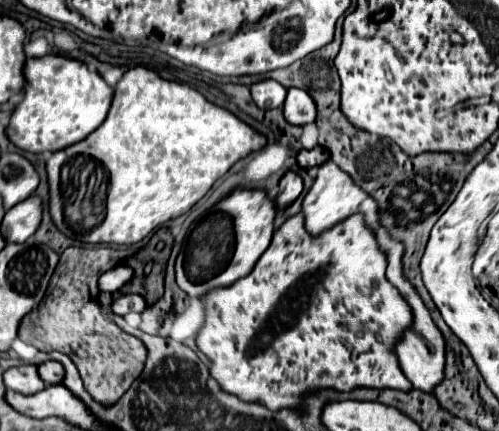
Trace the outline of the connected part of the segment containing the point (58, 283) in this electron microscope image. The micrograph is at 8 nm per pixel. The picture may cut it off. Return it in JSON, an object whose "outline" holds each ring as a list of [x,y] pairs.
{"outline":[[[66,248],[60,256],[56,274],[52,276],[50,288],[48,288],[42,304],[36,310],[32,310],[28,316],[24,316],[24,320],[20,322],[20,330],[18,330],[20,340],[36,346],[38,350],[42,350],[42,352],[58,350],[58,352],[66,354],[76,364],[88,394],[102,406],[114,406],[118,402],[118,396],[124,396],[124,392],[130,388],[132,380],[136,380],[136,376],[142,372],[144,362],[146,362],[146,346],[138,338],[126,334],[116,324],[112,324],[102,314],[100,302],[98,302],[100,272],[118,266],[122,262],[122,256],[124,254],[114,248]]]}

